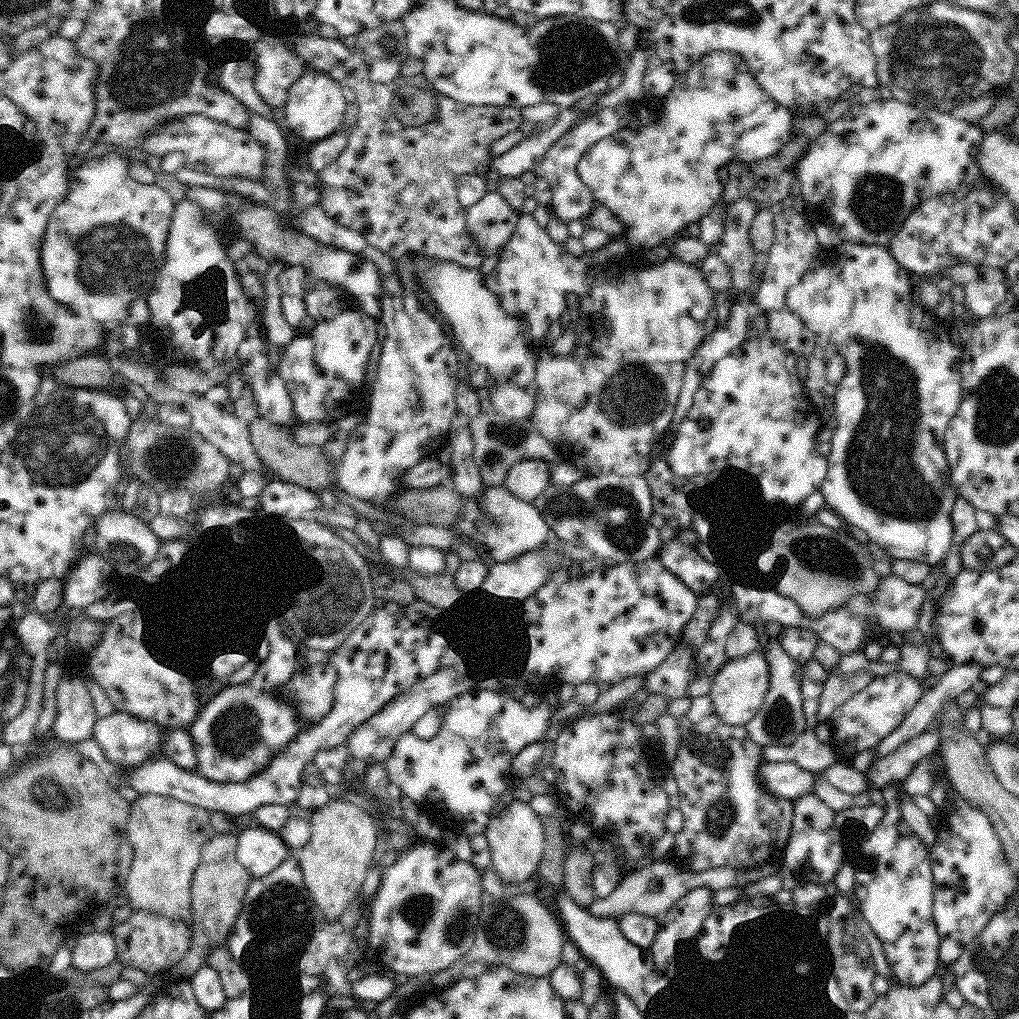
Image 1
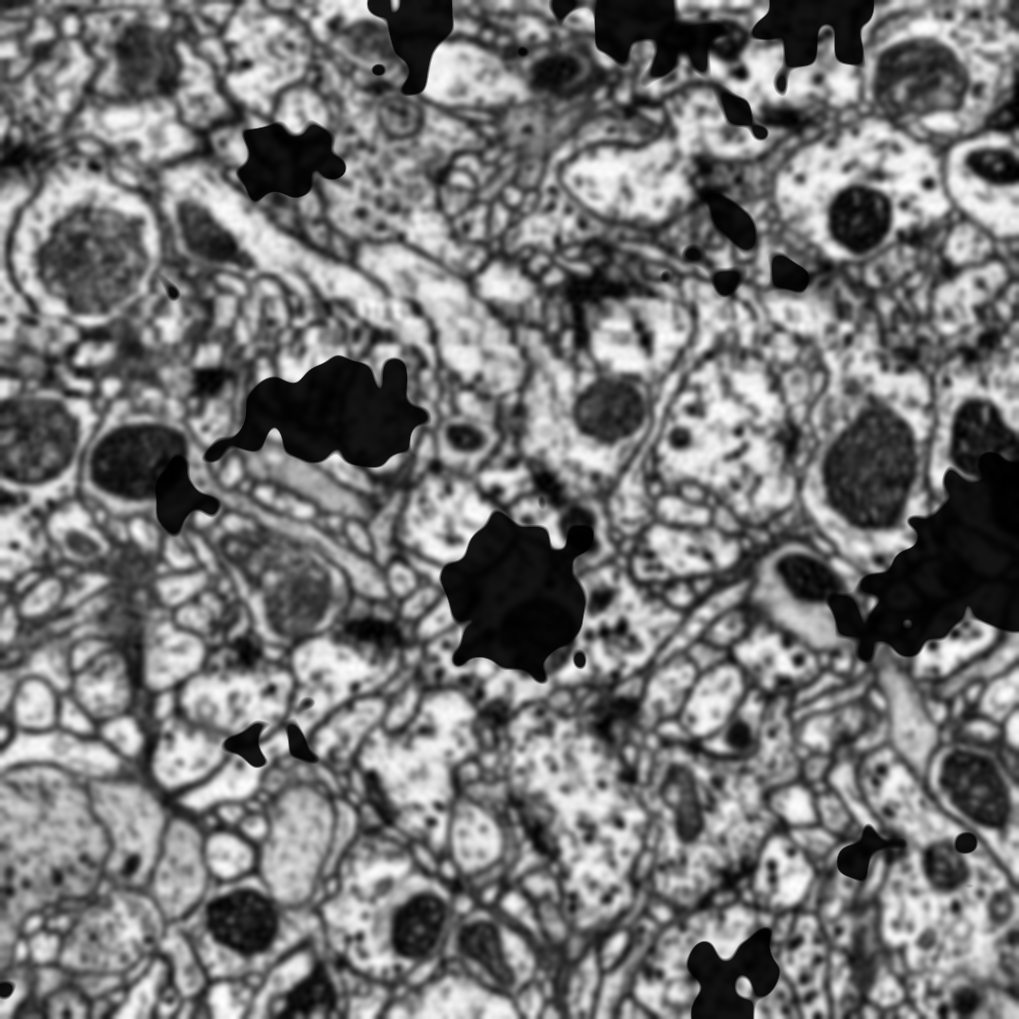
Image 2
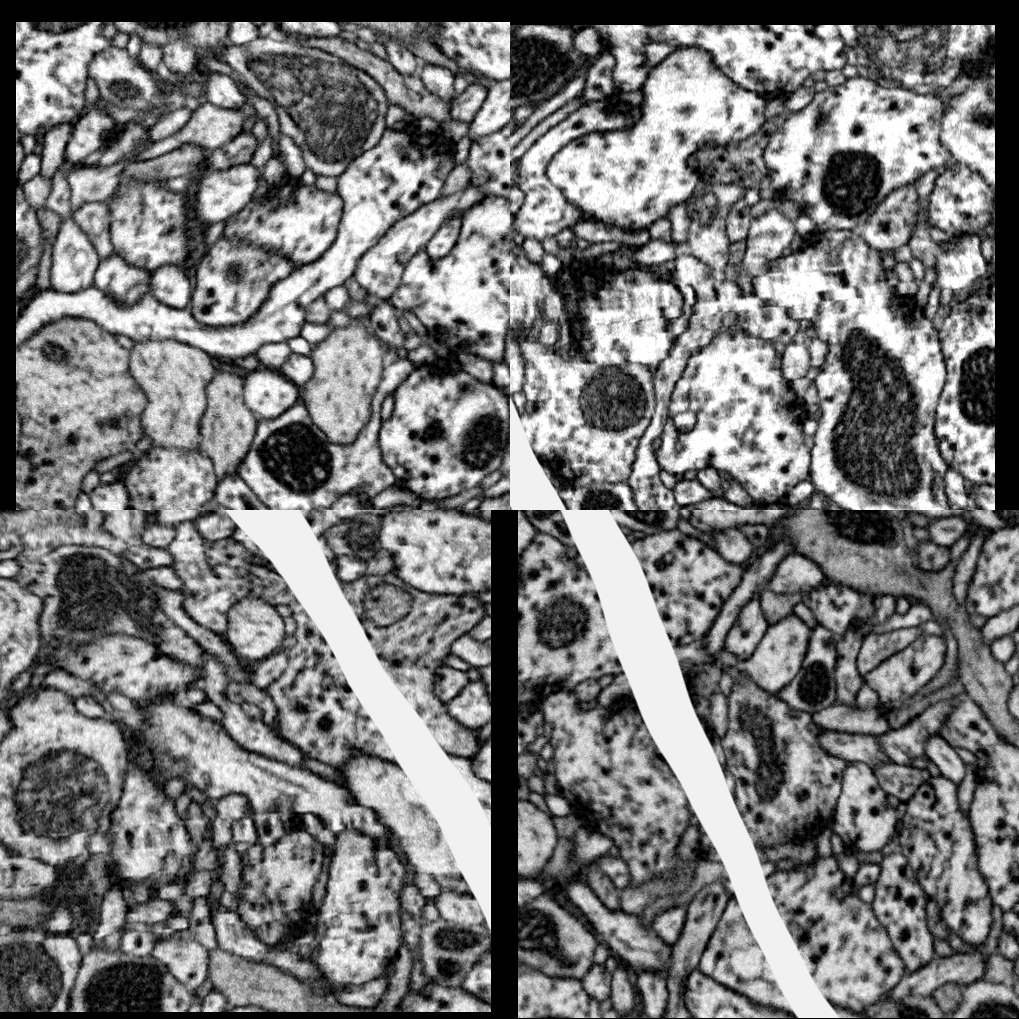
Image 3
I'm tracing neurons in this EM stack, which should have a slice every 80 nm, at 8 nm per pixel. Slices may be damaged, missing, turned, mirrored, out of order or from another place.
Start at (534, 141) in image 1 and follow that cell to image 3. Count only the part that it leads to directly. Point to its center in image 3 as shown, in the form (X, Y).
(478, 654)

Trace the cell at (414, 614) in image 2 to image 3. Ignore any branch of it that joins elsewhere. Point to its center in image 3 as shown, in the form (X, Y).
(463, 107)

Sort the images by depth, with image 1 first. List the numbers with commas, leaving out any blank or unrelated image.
1, 3, 2

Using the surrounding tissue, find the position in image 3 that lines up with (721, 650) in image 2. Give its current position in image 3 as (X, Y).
(785, 601)

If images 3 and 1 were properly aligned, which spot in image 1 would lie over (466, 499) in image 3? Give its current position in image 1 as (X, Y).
(439, 976)

